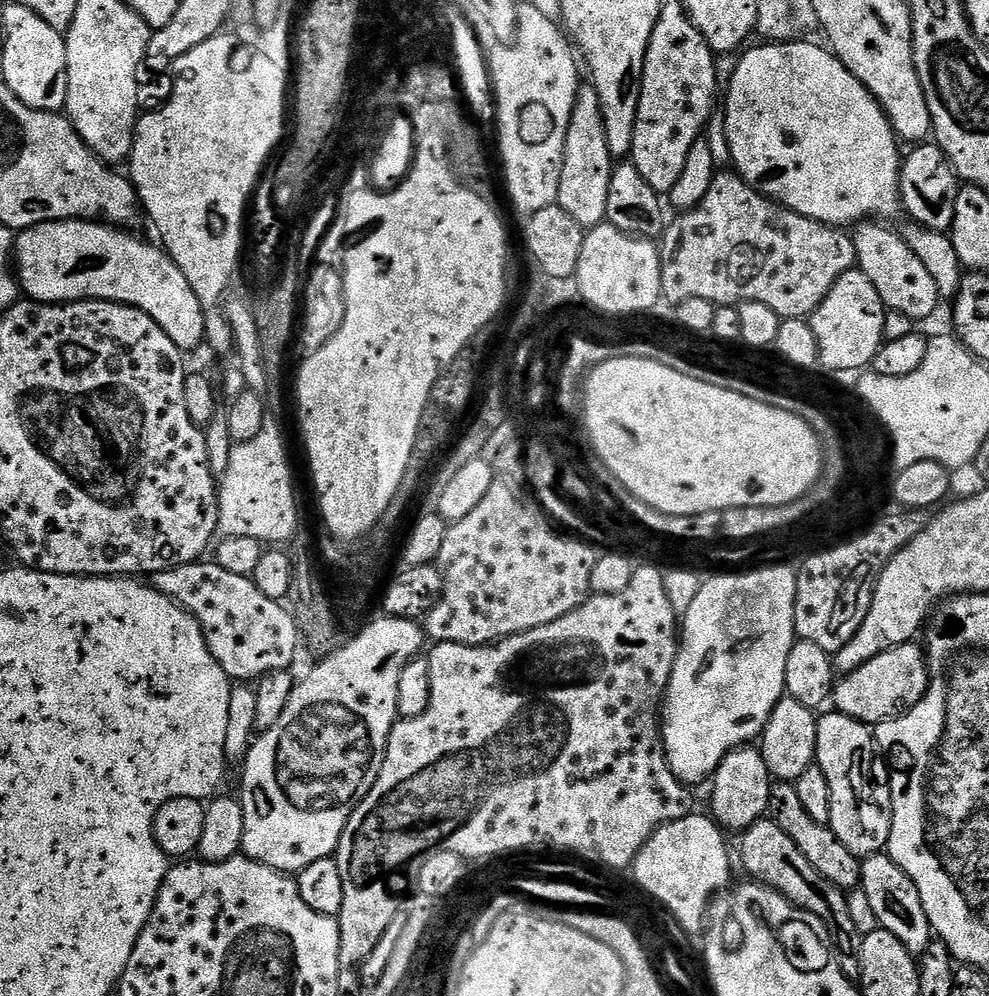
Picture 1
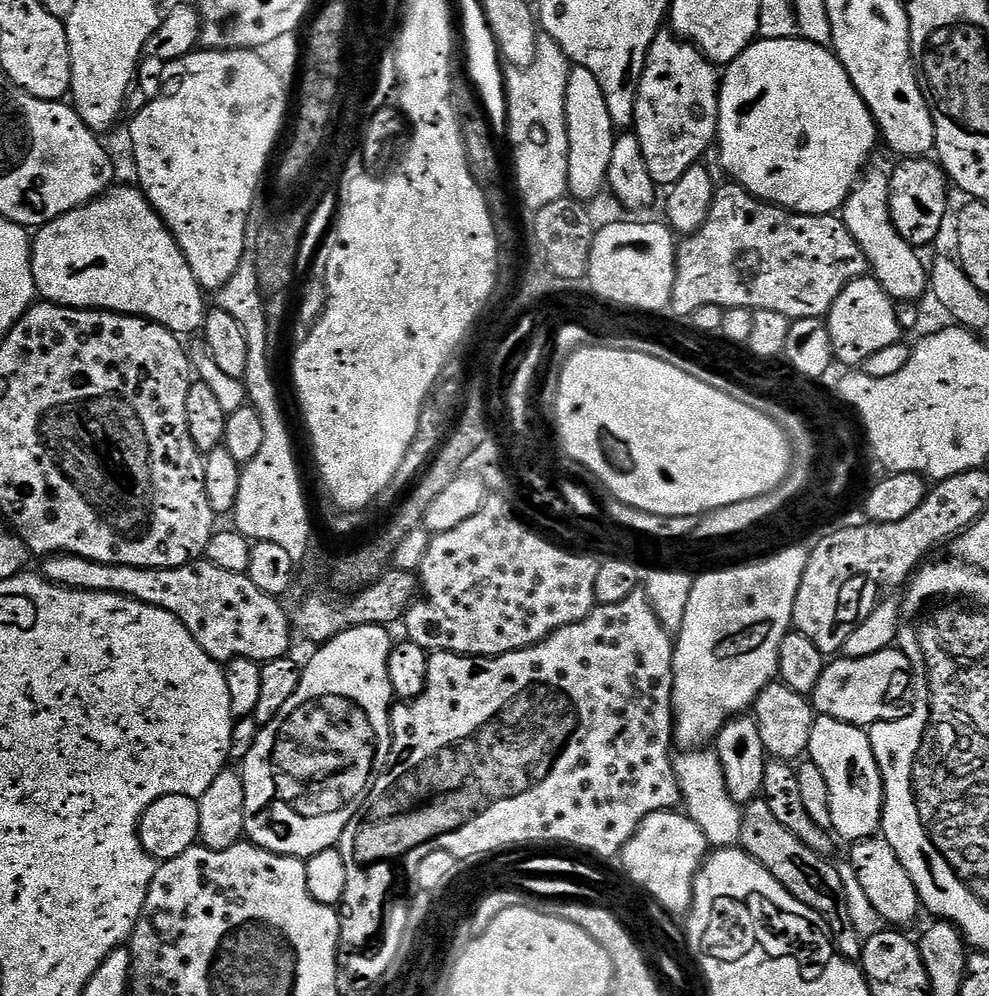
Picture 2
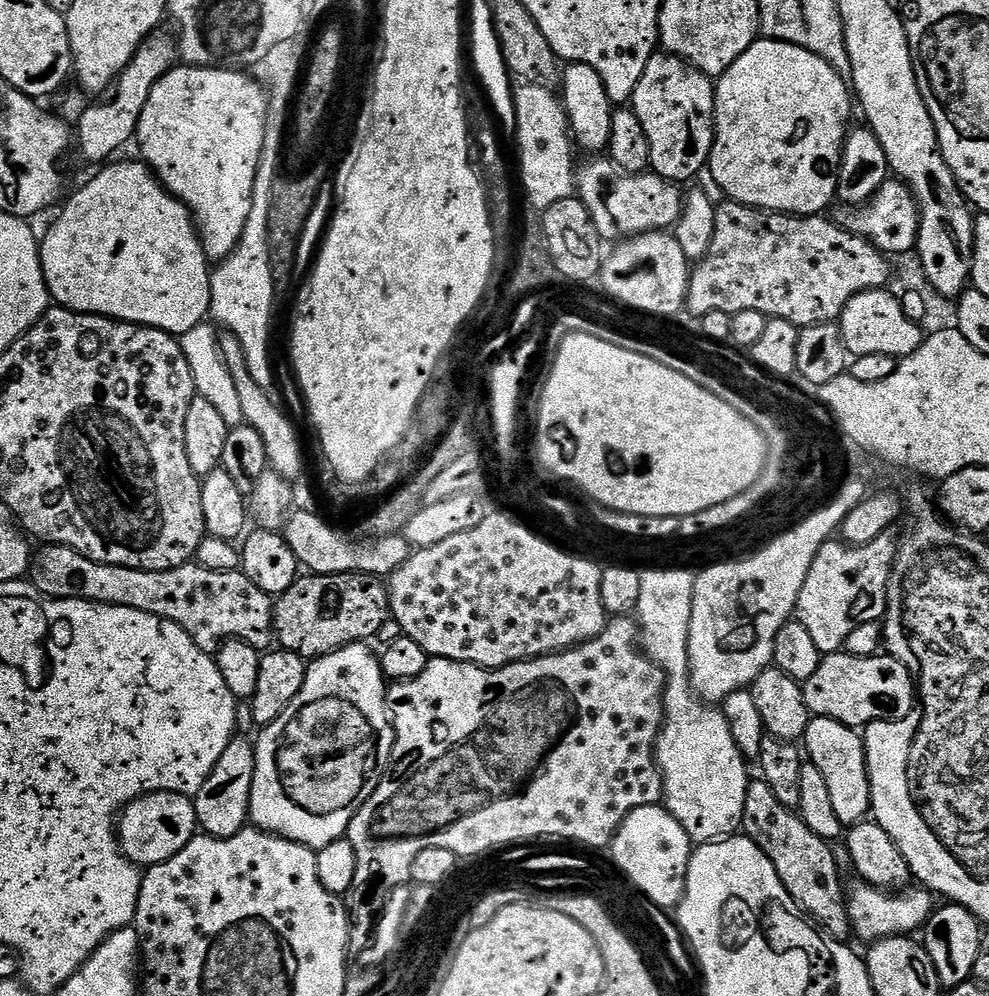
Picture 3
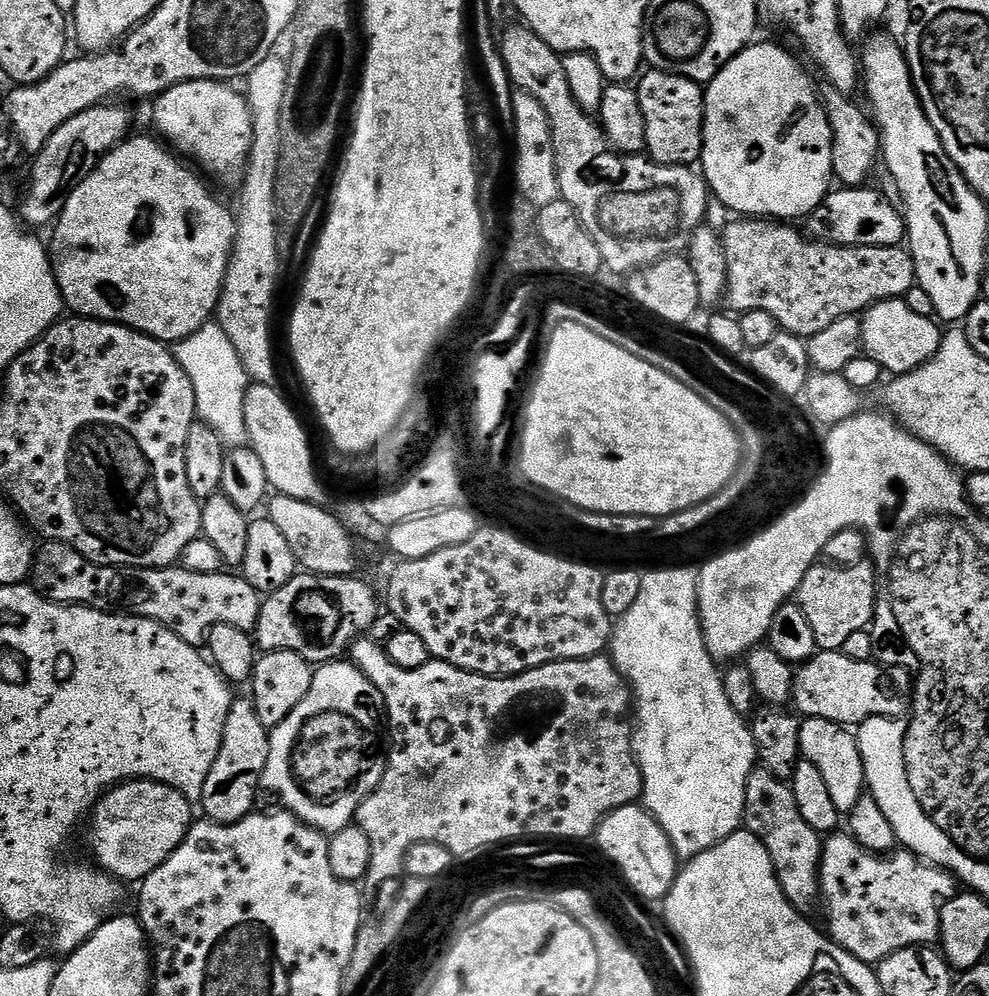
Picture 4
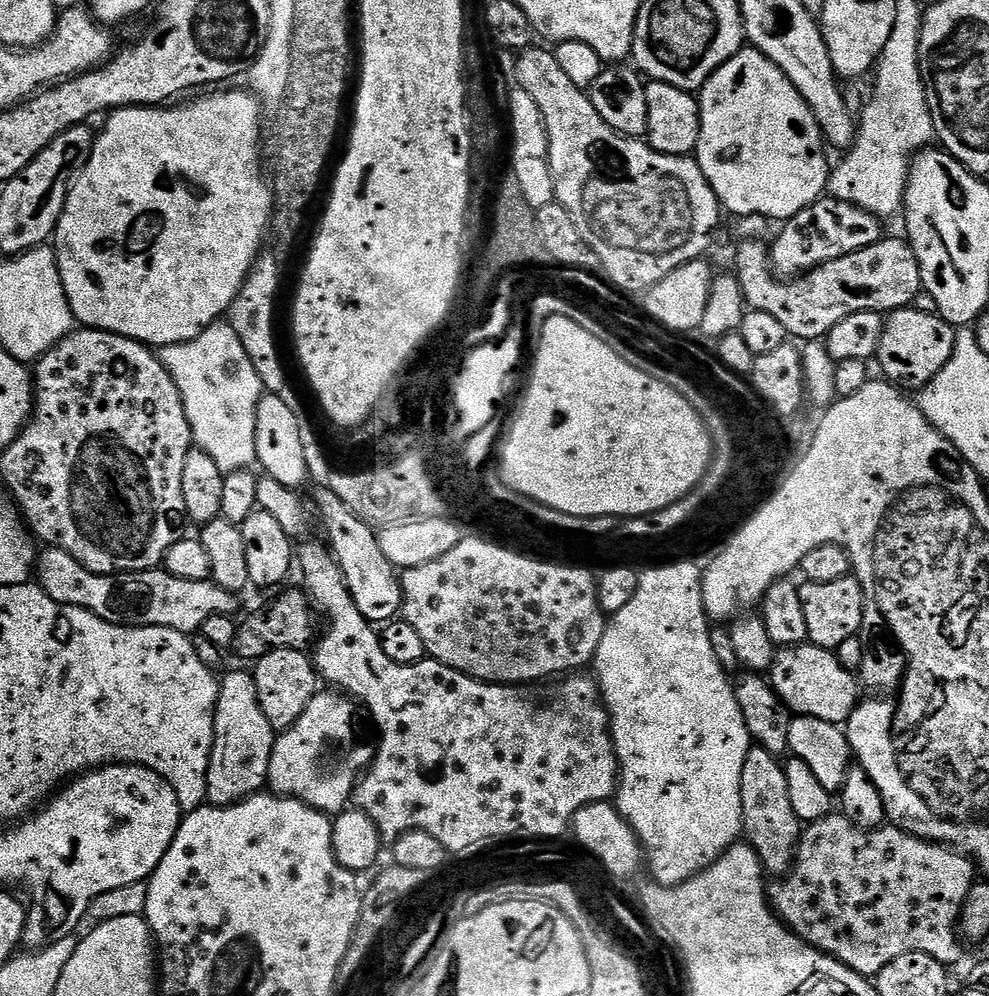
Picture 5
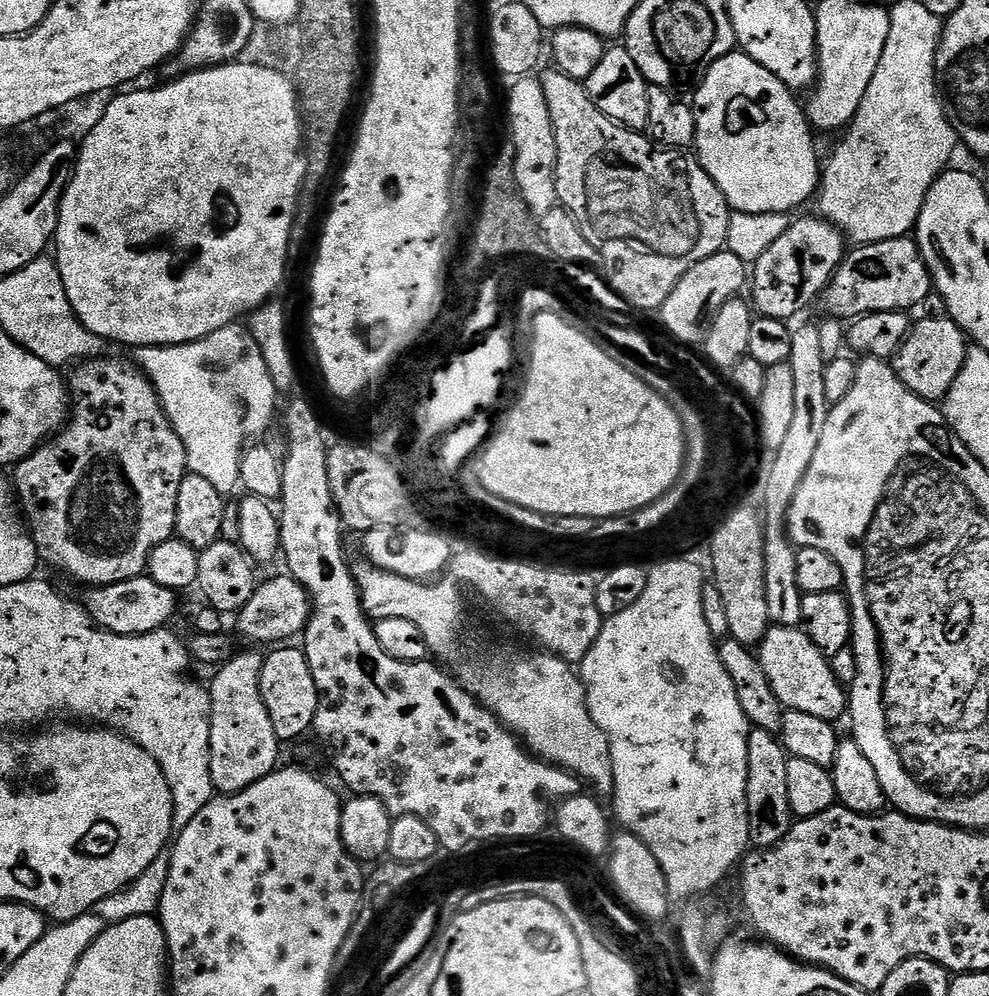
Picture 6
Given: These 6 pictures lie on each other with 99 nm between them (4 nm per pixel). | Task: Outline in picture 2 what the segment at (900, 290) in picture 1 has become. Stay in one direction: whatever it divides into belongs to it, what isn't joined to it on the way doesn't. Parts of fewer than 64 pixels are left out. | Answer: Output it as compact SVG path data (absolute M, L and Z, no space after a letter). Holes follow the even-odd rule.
M875 166L857 180L851 194L846 198L842 209L842 219L846 230L854 234L854 242L862 246L862 254L866 254L871 275L880 283L882 290L894 302L911 300L919 302L930 288L930 272L918 262L915 248L894 226L890 218L890 176Z

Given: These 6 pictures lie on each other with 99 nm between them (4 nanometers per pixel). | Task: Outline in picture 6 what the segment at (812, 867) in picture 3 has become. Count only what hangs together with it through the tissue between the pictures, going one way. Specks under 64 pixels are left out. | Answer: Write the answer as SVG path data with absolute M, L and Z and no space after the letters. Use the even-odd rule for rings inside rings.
M752 728L748 734L748 773L746 774L746 814L748 838L757 849L776 847L792 829L794 817L790 810L790 794L786 794L786 766L790 757L773 733Z

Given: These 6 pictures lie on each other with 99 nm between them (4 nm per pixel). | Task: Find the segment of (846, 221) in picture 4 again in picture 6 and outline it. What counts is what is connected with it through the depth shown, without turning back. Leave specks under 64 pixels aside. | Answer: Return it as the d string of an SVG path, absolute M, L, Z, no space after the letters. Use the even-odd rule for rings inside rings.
M819 215L793 219L785 232L766 249L766 254L762 254L762 258L751 265L750 300L755 311L759 315L788 322L791 316L810 307L812 299L815 296L817 299L828 287L832 273L844 260L844 244L846 237L843 232Z

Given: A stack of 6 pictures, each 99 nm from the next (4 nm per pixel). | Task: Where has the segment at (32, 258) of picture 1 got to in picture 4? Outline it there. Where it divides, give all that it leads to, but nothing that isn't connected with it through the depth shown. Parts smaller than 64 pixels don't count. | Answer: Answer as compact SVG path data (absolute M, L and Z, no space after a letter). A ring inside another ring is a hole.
M129 135L122 143L117 144L106 153L98 161L92 173L85 180L81 180L75 190L65 196L64 209L60 211L60 219L55 221L54 227L51 229L53 232L52 244L50 240L50 255L54 278L58 282L65 305L71 311L73 308L76 311L73 313L77 317L106 320L110 324L125 324L127 328L132 328L136 332L145 332L146 335L152 336L156 340L175 342L185 340L204 324L209 323L220 307L220 291L224 285L226 270L232 257L232 244L236 241L236 218L233 209L228 209L199 180L201 177L171 147L165 146L155 135L152 136Z

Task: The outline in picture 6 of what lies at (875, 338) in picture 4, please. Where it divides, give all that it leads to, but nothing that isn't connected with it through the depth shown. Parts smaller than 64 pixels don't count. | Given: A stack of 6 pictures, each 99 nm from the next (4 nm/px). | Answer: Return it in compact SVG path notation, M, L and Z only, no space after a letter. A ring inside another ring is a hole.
M923 318L911 325L908 336L894 357L896 376L914 394L929 402L943 401L954 378L962 370L968 357L970 341L951 318Z

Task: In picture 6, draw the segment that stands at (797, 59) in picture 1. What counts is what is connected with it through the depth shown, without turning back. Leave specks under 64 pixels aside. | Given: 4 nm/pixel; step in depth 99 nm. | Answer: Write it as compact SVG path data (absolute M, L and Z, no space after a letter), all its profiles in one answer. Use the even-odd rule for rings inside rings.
M739 50L715 60L700 81L690 103L696 115L695 155L712 181L722 190L729 209L746 214L793 213L808 199L815 197L821 183L822 160L816 157L812 141L814 129L808 123L805 109L796 101L797 93L788 88L766 66L754 62Z

